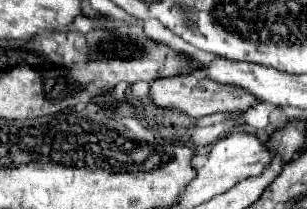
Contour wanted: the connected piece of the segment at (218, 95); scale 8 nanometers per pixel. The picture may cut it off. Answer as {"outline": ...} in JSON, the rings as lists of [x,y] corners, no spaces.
{"outline":[[[179,74],[171,78],[159,78],[151,84],[151,98],[157,106],[163,108],[177,108],[193,118],[201,118],[215,112],[235,112],[235,110],[247,110],[249,106],[257,104],[255,96],[247,94],[247,90],[239,90],[237,86],[223,86],[217,82],[211,82],[197,74]]]}

